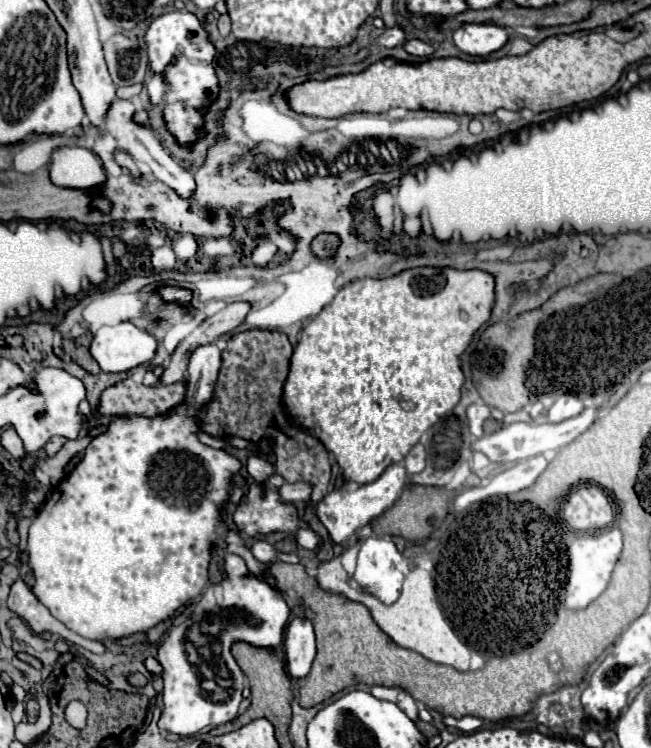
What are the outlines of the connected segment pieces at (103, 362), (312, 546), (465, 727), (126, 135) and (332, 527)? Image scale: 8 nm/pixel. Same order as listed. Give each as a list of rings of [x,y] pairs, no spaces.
[[[132,322],[102,326],[90,345],[94,360],[104,372],[126,372],[146,364],[156,354],[156,338]]]
[[[300,528],[300,530],[296,532],[296,540],[298,540],[300,546],[304,546],[304,548],[308,548],[308,550],[316,550],[318,544],[320,544],[318,534],[312,532],[310,528]]]
[[[464,716],[456,722],[456,728],[462,732],[474,732],[480,728],[480,720],[476,716]]]
[[[116,98],[112,104],[110,104],[110,108],[108,108],[108,112],[106,112],[106,116],[104,116],[104,130],[106,130],[106,134],[114,140],[114,150],[120,150],[120,152],[128,152],[134,160],[140,160],[140,162],[146,162],[150,168],[152,168],[152,174],[158,178],[158,180],[162,180],[164,184],[168,184],[172,190],[176,190],[180,196],[192,196],[192,192],[194,192],[194,178],[192,178],[192,174],[190,172],[186,172],[184,168],[180,168],[170,156],[168,156],[168,152],[162,148],[162,144],[154,138],[154,134],[148,130],[148,128],[144,128],[144,126],[138,126],[138,124],[134,124],[132,122],[132,116],[134,116],[134,104],[130,102],[130,100],[122,100],[122,98]]]
[[[390,464],[380,478],[376,478],[370,484],[362,484],[354,490],[348,488],[340,488],[340,490],[332,490],[324,496],[324,500],[320,500],[316,504],[316,516],[320,518],[320,522],[326,526],[330,538],[336,544],[346,542],[350,536],[356,536],[374,516],[380,516],[382,512],[386,512],[396,498],[400,496],[402,488],[406,488],[408,484],[408,476],[406,476],[406,468],[402,464]]]

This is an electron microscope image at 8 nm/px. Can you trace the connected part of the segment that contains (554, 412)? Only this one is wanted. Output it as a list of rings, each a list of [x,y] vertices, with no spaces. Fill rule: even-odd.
[[[564,394],[562,398],[558,398],[552,408],[548,410],[548,422],[560,422],[560,420],[568,420],[572,416],[578,416],[582,412],[582,400],[576,396],[568,396]]]

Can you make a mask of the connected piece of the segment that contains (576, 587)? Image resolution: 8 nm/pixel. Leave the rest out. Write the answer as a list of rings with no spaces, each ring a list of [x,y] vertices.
[[[618,526],[600,530],[596,534],[580,534],[572,540],[572,544],[568,546],[570,578],[566,584],[566,608],[570,610],[586,608],[592,600],[596,600],[604,592],[604,588],[610,582],[614,564],[620,558],[620,550],[622,550],[622,534]]]

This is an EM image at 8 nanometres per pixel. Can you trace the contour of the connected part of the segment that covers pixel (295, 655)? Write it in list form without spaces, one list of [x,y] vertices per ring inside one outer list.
[[[294,618],[288,624],[288,640],[284,640],[286,670],[292,678],[304,678],[310,672],[316,654],[314,626],[308,618]]]

